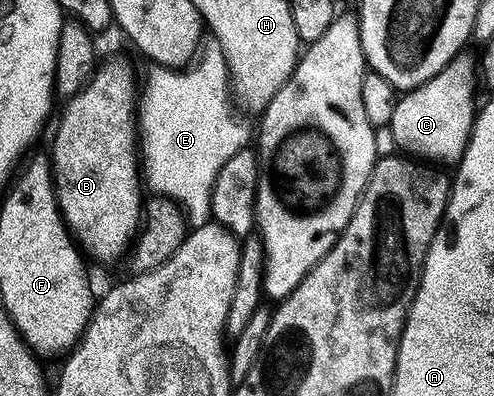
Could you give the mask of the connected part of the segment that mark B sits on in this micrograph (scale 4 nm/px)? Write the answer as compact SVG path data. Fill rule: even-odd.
M111 57L102 65L103 62L92 72L90 81L79 92L66 98L64 105L67 106L64 107L63 114L59 117L59 126L55 129L55 138L51 141L49 160L51 162L51 175L55 184L55 199L59 204L59 213L62 215L63 222L67 225L72 238L90 260L92 257L95 261L115 261L122 253L124 256L128 252L129 246L137 236L143 215L145 193L141 188L141 157L137 152L137 81L135 85L135 69L123 57Z

